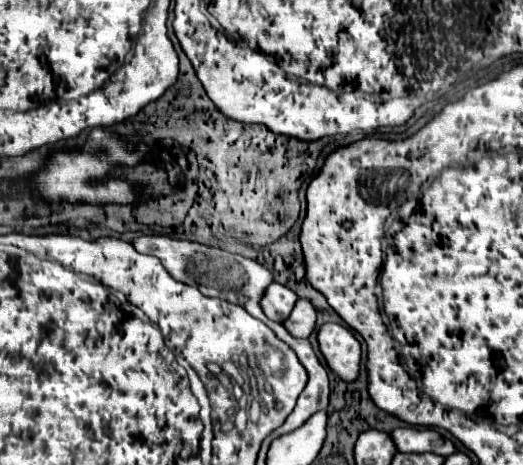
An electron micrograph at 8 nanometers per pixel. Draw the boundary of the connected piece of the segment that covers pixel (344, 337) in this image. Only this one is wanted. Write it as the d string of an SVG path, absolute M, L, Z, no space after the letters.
M323 324L317 332L317 342L327 366L341 380L353 382L361 362L361 344L353 332L341 324Z

